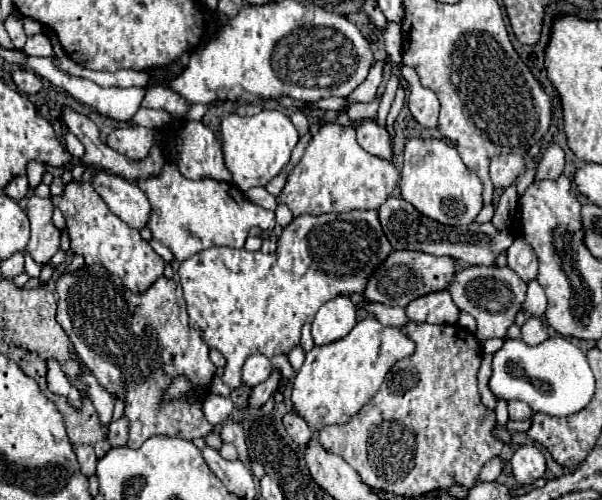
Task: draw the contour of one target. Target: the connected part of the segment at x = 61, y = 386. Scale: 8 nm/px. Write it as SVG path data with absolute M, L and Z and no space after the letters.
M54 361L48 363L48 375L46 375L46 381L48 381L50 391L54 391L54 393L66 397L70 403L74 403L74 407L78 407L80 395L78 395L78 391L74 391L74 387L70 387L70 383L68 383L68 379L62 375L58 363L54 363Z

